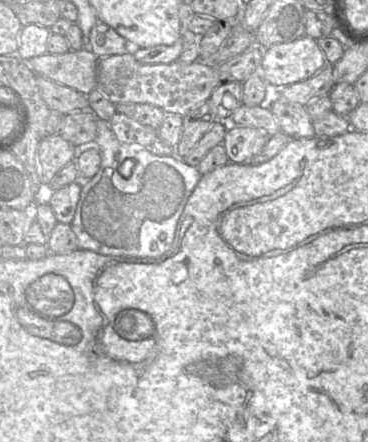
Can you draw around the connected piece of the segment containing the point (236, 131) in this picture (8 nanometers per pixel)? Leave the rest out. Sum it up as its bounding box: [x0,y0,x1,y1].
[218,117,270,163]

